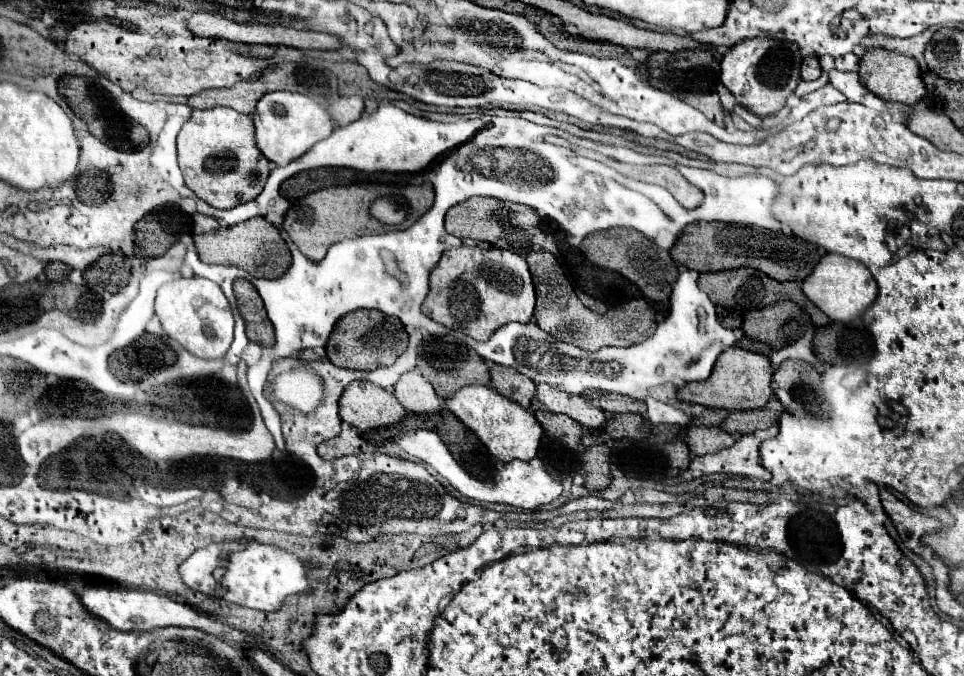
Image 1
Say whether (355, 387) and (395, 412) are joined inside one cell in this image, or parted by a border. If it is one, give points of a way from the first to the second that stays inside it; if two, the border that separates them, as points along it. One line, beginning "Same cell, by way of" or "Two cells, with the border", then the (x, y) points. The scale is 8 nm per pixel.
Same cell, by way of (374, 406)

